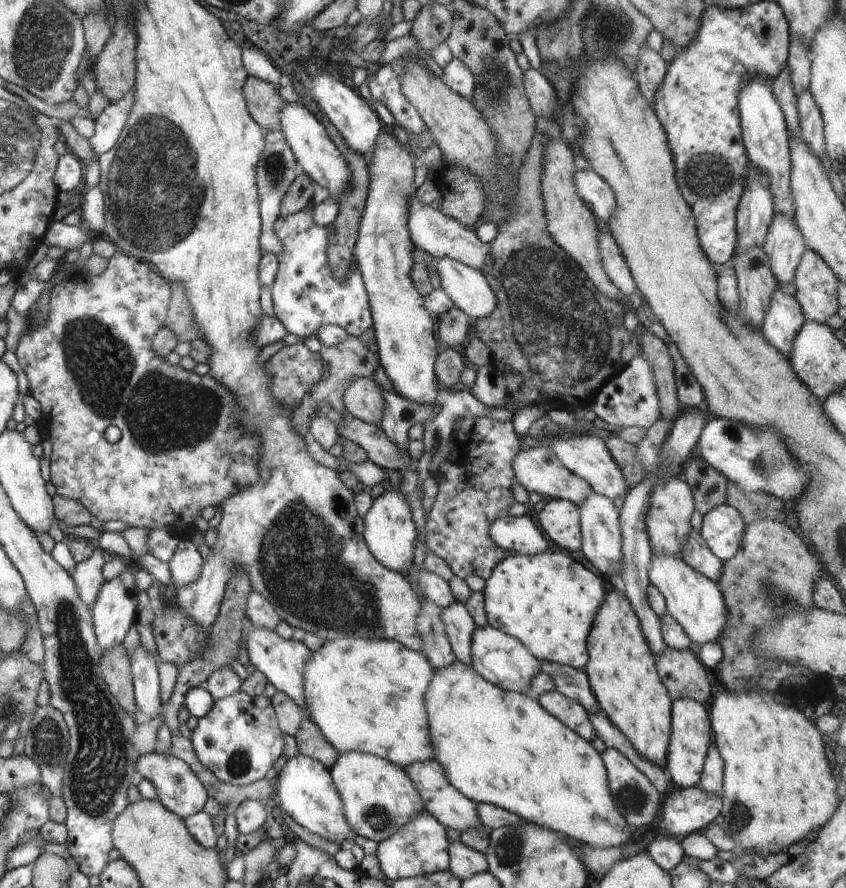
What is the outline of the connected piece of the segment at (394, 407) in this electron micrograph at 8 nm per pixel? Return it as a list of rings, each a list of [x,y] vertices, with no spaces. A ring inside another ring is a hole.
[[[382,390],[384,398],[384,416],[379,422],[384,434],[402,450],[408,453],[408,430],[414,424],[428,423],[437,412],[436,405],[426,406],[426,404],[416,404],[398,393],[392,394]]]

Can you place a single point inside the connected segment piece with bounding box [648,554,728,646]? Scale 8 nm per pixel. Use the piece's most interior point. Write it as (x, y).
(695, 602)

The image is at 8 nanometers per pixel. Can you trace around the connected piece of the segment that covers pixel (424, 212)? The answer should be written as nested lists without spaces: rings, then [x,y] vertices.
[[[415,194],[408,206],[408,232],[416,248],[425,250],[436,259],[452,258],[474,270],[482,270],[490,260],[490,243],[482,243],[475,229],[464,227],[463,224],[456,222],[451,216],[446,216],[432,204],[422,204]]]

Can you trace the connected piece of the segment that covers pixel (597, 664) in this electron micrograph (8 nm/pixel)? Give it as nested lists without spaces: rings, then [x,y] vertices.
[[[612,587],[607,588],[602,606],[596,612],[594,624],[587,636],[589,660],[584,668],[590,688],[596,697],[601,711],[616,725],[616,728],[628,737],[632,746],[641,757],[648,762],[663,766],[666,770],[666,756],[670,744],[670,726],[672,722],[672,701],[662,680],[658,676],[655,665],[655,656],[652,654],[647,640],[644,638],[640,622],[632,610],[631,602],[621,592]]]

